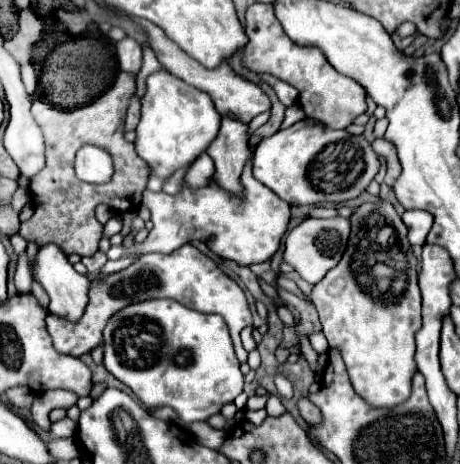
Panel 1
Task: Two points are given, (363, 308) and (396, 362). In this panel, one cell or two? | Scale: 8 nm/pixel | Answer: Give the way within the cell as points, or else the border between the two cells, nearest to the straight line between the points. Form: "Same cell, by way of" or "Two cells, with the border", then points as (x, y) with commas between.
Same cell, by way of (378, 335)

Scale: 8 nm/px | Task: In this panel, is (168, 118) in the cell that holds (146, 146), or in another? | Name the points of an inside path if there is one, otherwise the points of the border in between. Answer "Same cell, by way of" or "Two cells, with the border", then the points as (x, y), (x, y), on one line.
Same cell, by way of (161, 133)

